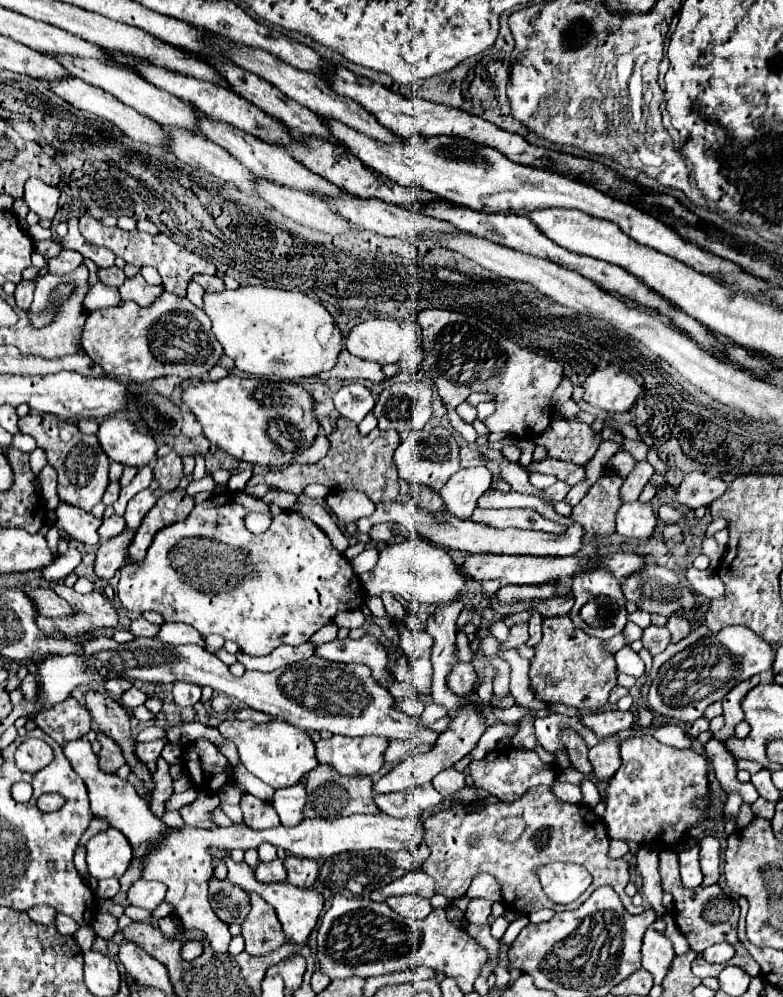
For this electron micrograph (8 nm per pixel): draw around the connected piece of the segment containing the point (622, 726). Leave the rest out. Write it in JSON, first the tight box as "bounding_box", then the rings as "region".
{"bounding_box":[582,709,636,739],"region":[[[606,709],[606,711],[594,711],[582,715],[582,723],[604,739],[610,735],[630,733],[632,725],[636,723],[636,715],[632,711],[622,713],[618,709]]]}

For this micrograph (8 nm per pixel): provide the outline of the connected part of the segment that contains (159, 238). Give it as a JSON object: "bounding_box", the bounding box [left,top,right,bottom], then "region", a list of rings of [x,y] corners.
{"bounding_box":[80,215,217,297],"region":[[[82,215],[80,217],[80,233],[86,241],[94,243],[94,245],[102,245],[106,249],[110,249],[116,257],[124,259],[126,263],[130,265],[136,265],[136,267],[144,267],[144,265],[152,265],[160,277],[162,277],[162,283],[164,283],[164,289],[168,293],[174,293],[178,297],[186,297],[186,287],[188,283],[192,281],[192,275],[196,273],[208,273],[209,275],[215,275],[217,272],[216,267],[212,263],[208,263],[206,259],[186,251],[184,247],[180,247],[178,243],[174,243],[170,237],[166,235],[148,235],[148,233],[142,233],[142,231],[122,231],[118,227],[110,229],[110,227],[104,227],[98,219],[90,217],[90,215]]]}

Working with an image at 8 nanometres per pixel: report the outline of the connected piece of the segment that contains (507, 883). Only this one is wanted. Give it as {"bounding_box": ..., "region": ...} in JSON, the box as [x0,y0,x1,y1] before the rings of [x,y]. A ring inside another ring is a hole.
{"bounding_box":[422,787,644,915],"region":[[[532,787],[522,799],[512,803],[498,801],[480,811],[470,813],[472,803],[460,803],[452,809],[442,809],[436,815],[428,817],[424,823],[426,835],[424,841],[430,847],[430,857],[422,865],[422,869],[436,879],[436,891],[446,895],[448,899],[456,899],[466,895],[474,875],[490,873],[498,879],[502,889],[502,901],[520,915],[530,915],[540,909],[576,909],[580,907],[594,889],[602,885],[610,885],[622,899],[628,913],[642,913],[644,907],[634,907],[632,899],[624,893],[628,885],[628,863],[624,859],[608,857],[610,837],[606,827],[596,813],[586,805],[572,805],[558,799],[552,787]],[[562,861],[562,863],[578,863],[592,875],[592,885],[582,893],[574,903],[556,905],[552,903],[544,891],[540,881],[534,875],[534,869],[544,863]]]}

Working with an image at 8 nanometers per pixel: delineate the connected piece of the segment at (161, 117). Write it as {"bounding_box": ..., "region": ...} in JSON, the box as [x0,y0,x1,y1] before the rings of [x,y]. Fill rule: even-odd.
{"bounding_box":[56,55,200,135],"region":[[[56,55],[56,59],[76,77],[80,77],[82,81],[86,81],[88,85],[100,87],[104,91],[108,91],[110,95],[114,95],[116,99],[120,99],[124,105],[136,109],[138,113],[154,119],[156,123],[164,125],[164,127],[184,127],[184,131],[196,131],[196,135],[200,133],[200,115],[198,111],[184,103],[182,99],[176,99],[174,95],[168,95],[166,91],[160,91],[158,87],[152,87],[152,83],[148,83],[146,79],[142,79],[140,75],[134,75],[128,69],[118,69],[118,67],[110,67],[102,61],[96,59],[76,59],[76,57],[60,57]]]}

